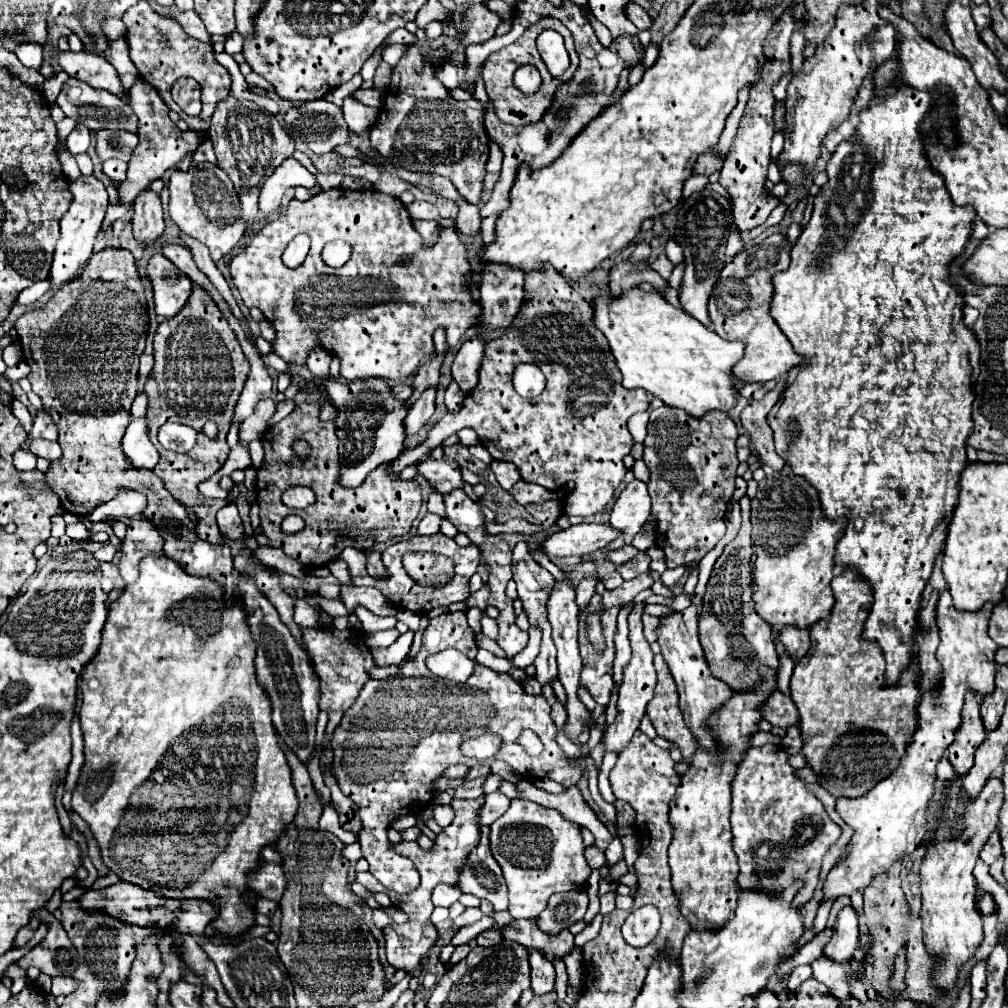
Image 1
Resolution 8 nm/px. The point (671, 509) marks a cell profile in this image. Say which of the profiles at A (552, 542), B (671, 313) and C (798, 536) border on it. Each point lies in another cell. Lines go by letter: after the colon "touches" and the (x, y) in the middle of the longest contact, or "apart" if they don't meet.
A: apart
B: touches (691, 415)
C: apart

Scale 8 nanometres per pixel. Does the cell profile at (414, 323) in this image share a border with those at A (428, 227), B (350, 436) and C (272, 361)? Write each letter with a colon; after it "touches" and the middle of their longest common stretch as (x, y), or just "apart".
A: touches (421, 235)
B: touches (372, 378)
C: touches (281, 358)

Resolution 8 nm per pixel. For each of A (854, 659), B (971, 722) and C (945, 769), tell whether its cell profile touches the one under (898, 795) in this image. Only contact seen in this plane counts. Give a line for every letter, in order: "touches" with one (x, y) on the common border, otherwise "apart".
A: touches (899, 761)
B: touches (959, 724)
C: touches (935, 770)

